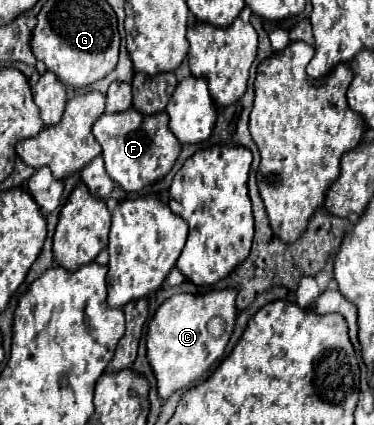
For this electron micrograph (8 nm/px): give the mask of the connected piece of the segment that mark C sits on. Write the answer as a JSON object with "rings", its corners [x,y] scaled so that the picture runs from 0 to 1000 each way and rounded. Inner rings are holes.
{"rings":[[[604,678],[556,687],[545,696],[471,692],[449,701],[433,720],[422,720],[390,781],[390,838],[417,885],[417,918],[433,941],[455,936],[465,922],[487,913],[503,913],[594,842],[631,753],[626,706],[631,706],[626,678]],[[578,744],[588,744],[604,762],[599,786],[588,795],[556,791],[556,758]]]}

